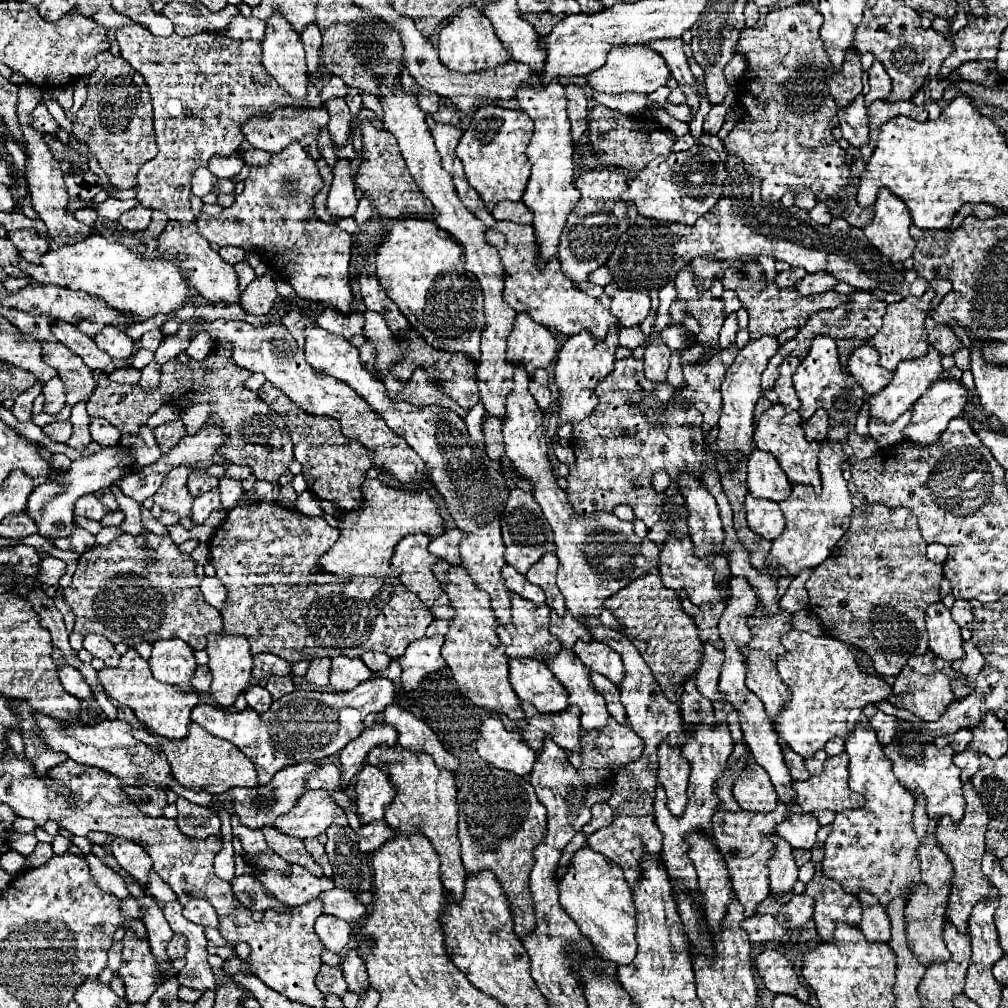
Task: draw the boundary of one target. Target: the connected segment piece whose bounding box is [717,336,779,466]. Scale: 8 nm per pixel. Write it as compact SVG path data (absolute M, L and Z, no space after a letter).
M763 336L761 340L751 340L743 350L739 350L735 362L727 370L725 382L721 386L723 412L719 418L717 450L731 466L737 466L741 458L747 458L753 452L753 410L757 400L761 398L761 374L767 368L771 356L777 352L777 348L777 338Z

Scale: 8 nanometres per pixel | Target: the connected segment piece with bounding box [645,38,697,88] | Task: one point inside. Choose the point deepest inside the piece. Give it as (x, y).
(672, 50)

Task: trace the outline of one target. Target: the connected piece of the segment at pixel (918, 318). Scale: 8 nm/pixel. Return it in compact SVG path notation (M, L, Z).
M929 288L921 298L903 298L901 302L893 302L887 306L887 312L883 316L883 328L881 332L877 332L869 344L879 352L879 364L885 370L895 370L899 362L903 360L913 360L913 358L921 358L927 356L929 350L929 342L927 342L927 332L925 332L925 318L931 310L929 302L935 298L935 292Z

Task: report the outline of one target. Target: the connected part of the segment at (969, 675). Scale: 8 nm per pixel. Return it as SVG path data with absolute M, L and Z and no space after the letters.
M963 642L963 650L965 650L965 656L953 662L953 670L961 672L957 684L953 684L953 692L957 698L971 694L975 678L977 678L979 670L983 668L983 656L973 642Z

